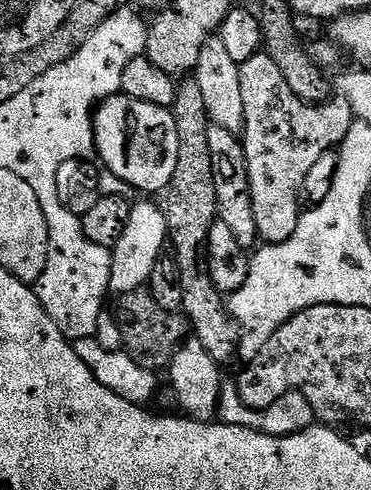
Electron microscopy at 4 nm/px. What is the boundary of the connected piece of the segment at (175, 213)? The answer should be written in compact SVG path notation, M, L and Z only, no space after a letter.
M187 78L177 87L177 98L173 109L177 122L177 170L173 170L173 178L165 189L167 204L167 234L170 247L175 247L173 257L179 267L182 297L184 298L182 313L187 317L190 331L194 339L199 340L205 350L209 350L209 358L213 358L221 366L227 366L232 359L236 359L239 350L239 323L231 317L227 310L227 300L224 293L213 286L213 278L209 274L207 265L207 243L209 230L215 224L219 215L217 210L217 186L213 186L213 157L209 155L209 126L211 117L205 110L205 98L201 98L201 86L198 80Z

